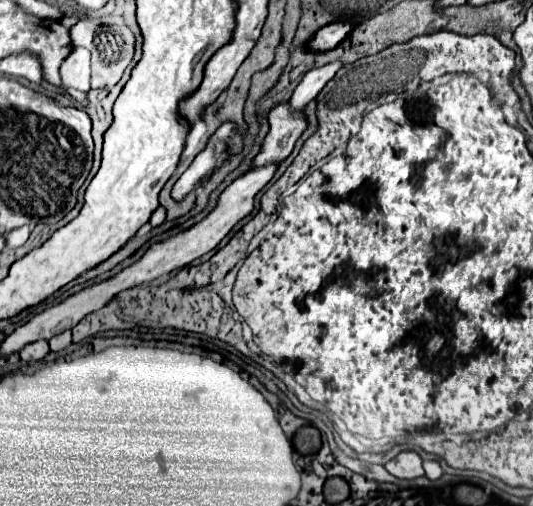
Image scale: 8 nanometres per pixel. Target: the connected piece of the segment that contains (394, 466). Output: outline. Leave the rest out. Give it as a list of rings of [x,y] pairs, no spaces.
[[[401,451],[385,465],[385,469],[399,479],[415,479],[423,475],[423,461],[415,451]]]

